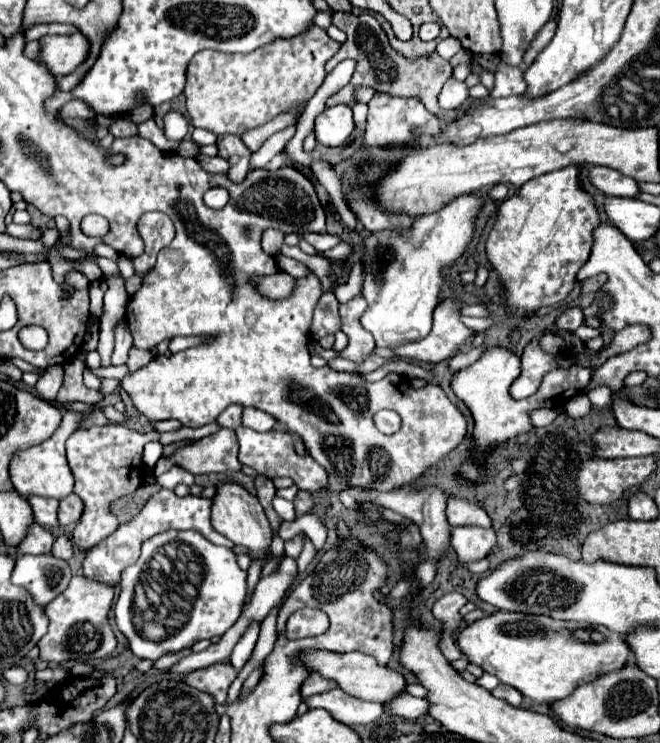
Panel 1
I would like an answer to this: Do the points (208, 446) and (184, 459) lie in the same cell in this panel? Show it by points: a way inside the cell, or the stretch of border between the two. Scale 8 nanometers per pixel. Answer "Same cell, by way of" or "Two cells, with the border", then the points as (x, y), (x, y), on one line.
Same cell, by way of (199, 460)

